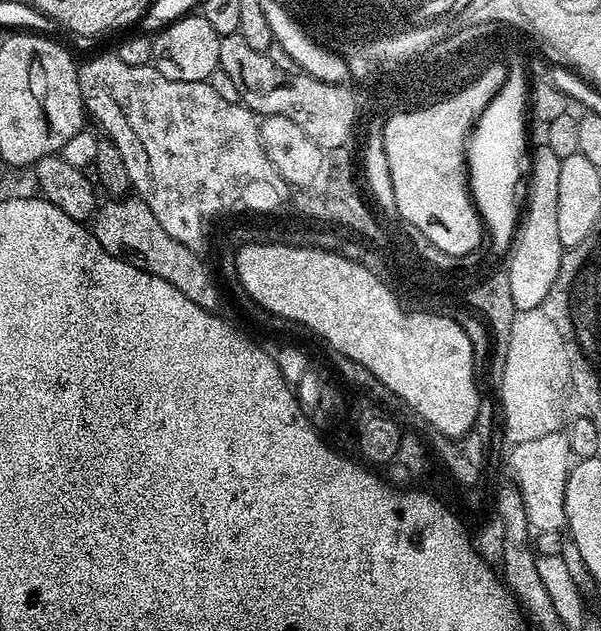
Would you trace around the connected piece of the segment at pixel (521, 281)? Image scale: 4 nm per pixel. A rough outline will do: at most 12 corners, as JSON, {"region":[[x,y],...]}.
{"region":[[558,154],[530,156],[528,201],[508,247],[517,312],[539,308],[560,272]]}

